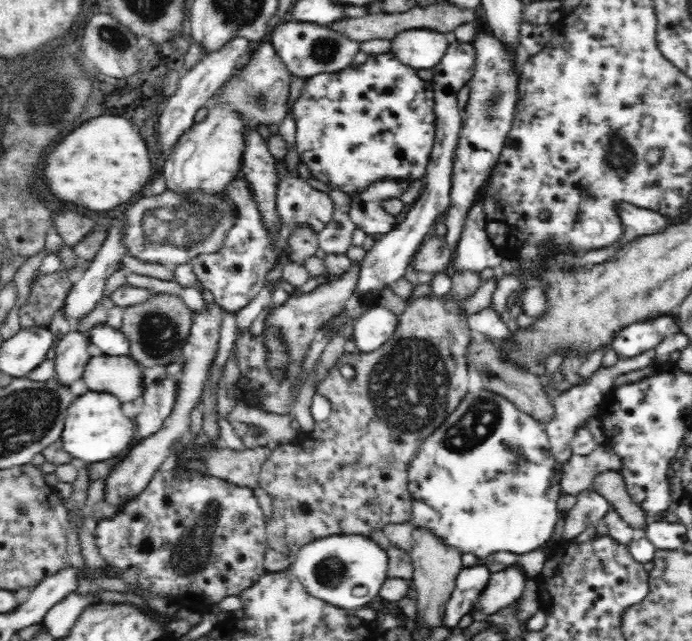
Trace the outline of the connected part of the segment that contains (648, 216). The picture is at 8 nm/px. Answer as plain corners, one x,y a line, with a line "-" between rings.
618,203
617,211
634,237
662,234
668,226
665,216
652,210
638,208
630,203

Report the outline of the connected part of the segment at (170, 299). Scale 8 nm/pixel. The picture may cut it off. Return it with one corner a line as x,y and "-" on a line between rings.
153,292
140,304
125,307
121,331
130,341
129,356
148,368
179,362
183,358
183,344
190,334
193,316
193,311
179,296
166,292

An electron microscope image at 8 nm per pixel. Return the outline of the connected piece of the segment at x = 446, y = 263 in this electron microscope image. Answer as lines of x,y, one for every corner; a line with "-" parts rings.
431,234
426,237
413,259
414,268
421,276
446,272
451,264
452,249
446,243
446,236
438,237

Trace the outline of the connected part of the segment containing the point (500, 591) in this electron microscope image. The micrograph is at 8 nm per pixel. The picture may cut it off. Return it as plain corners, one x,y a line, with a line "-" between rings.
518,564
507,566
503,570
492,573
490,582
488,582
484,594
480,596
480,602
474,608
472,615
479,612
483,615
490,616
502,610
502,608
510,607
511,604
516,603
521,598
522,592
525,590
526,579
528,578
525,570
520,568

